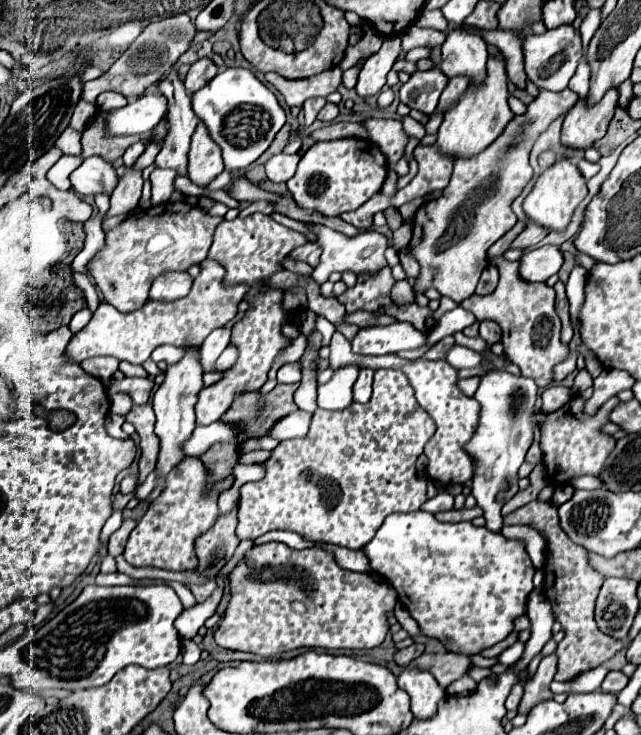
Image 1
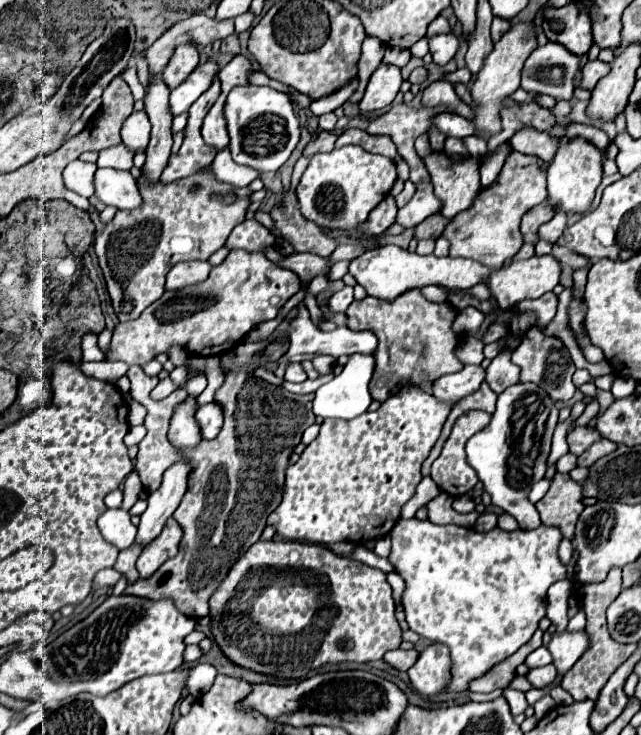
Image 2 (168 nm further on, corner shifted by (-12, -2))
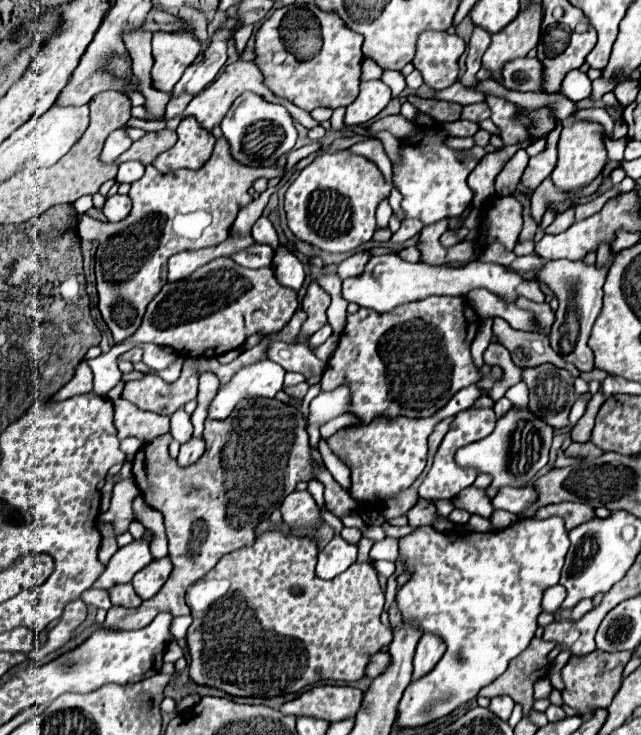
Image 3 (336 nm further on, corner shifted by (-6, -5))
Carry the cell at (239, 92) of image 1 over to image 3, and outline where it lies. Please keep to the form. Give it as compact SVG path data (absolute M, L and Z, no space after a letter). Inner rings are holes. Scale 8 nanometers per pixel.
M254 92L240 94L220 124L224 138L230 144L232 156L246 166L272 166L278 158L292 150L298 134L288 110L280 104L270 104Z

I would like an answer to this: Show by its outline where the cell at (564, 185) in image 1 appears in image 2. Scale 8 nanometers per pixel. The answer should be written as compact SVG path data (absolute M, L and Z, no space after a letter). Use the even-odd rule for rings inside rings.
M570 139L562 145L548 167L548 203L564 213L586 213L594 201L594 191L602 179L602 155L586 139Z

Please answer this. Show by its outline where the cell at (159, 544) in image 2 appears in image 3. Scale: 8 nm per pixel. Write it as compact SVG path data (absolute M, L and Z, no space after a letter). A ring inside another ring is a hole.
M168 558L166 560L154 560L152 564L148 564L142 572L138 572L134 576L132 586L142 600L148 600L148 598L158 594L162 584L168 580L170 572L172 572L172 564Z

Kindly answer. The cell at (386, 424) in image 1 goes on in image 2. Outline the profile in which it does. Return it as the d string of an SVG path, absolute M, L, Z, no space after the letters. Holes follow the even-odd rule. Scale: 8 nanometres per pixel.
M404 385L398 393L390 395L378 411L366 411L350 421L324 421L320 435L304 449L300 459L286 469L282 501L278 509L270 513L268 525L276 529L278 537L310 543L368 543L388 535L402 507L416 495L416 485L422 479L422 463L438 441L448 413L450 407L438 403L422 387Z

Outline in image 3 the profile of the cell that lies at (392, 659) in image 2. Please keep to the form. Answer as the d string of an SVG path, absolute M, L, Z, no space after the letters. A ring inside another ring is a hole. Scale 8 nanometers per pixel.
M378 652L378 654L374 654L374 656L370 658L370 664L366 666L366 676L376 678L376 676L388 666L388 662L390 662L388 652Z

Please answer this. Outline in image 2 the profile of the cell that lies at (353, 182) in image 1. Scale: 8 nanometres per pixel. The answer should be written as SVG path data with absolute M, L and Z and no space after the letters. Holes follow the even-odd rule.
M346 145L328 153L316 153L304 171L300 185L296 187L300 211L306 219L314 221L324 229L346 229L348 233L390 193L396 183L396 165L384 155L364 151L360 145Z

